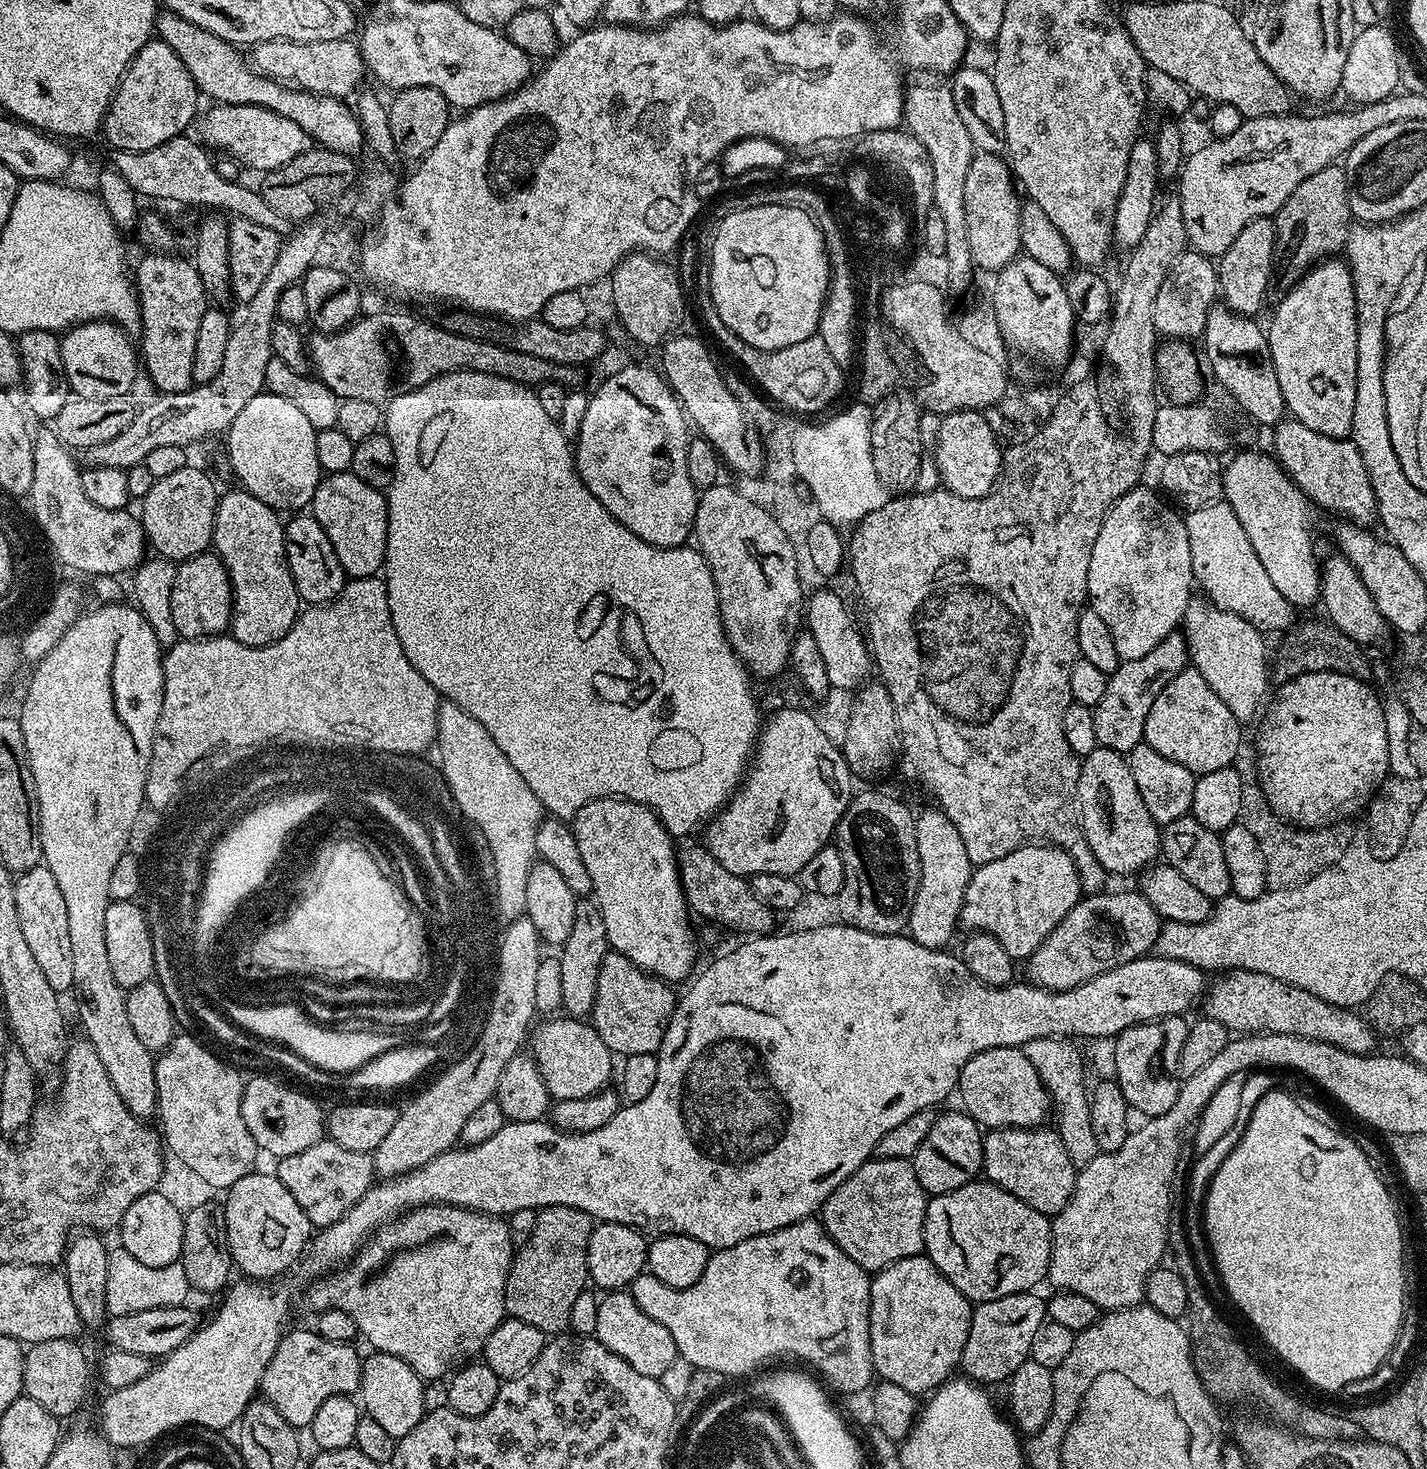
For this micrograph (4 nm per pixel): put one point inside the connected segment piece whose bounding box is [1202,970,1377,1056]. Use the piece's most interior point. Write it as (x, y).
(1245, 1002)

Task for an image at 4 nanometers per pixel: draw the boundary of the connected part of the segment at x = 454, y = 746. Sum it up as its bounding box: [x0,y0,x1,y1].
[438,703,542,906]

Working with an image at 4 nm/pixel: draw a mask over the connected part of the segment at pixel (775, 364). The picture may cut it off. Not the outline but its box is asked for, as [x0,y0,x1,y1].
[700,296,846,412]

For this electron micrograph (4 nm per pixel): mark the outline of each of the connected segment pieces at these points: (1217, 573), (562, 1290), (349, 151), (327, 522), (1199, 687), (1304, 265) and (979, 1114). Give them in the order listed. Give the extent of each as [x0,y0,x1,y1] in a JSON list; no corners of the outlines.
[[1184,502,1293,634],[504,1206,594,1334],[155,10,365,157],[310,472,388,577],[1143,666,1242,776],[1274,163,1354,270],[958,1048,1050,1129]]

